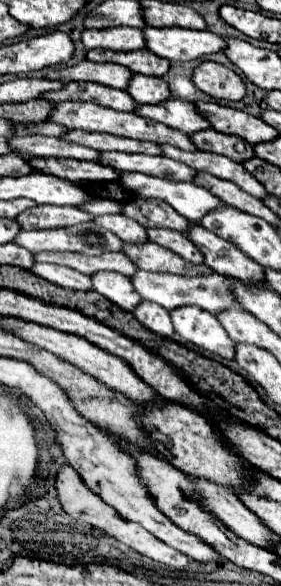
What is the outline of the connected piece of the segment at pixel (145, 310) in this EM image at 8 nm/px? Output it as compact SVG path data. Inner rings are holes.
M142 301L136 311L134 311L134 317L146 327L150 329L152 333L160 335L160 337L174 337L174 327L172 327L172 321L170 321L170 313L164 311L160 305L156 303L150 303L150 301Z

